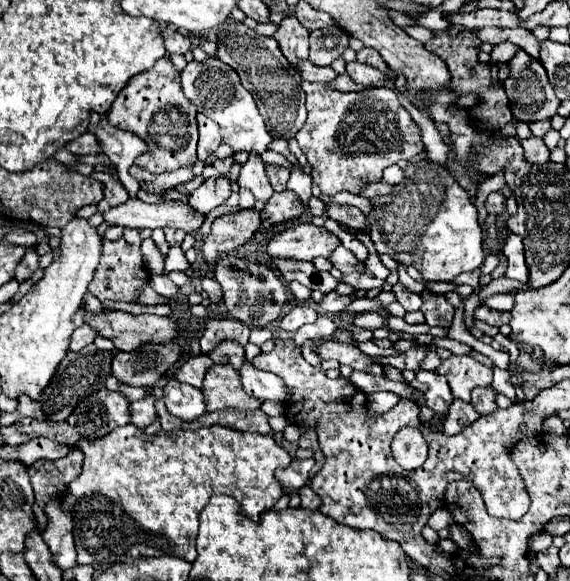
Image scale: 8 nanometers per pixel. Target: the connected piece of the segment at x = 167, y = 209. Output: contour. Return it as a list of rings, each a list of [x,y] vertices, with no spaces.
[[[127,200],[121,206],[109,208],[103,212],[107,224],[119,224],[125,228],[179,228],[185,232],[197,232],[205,220],[199,212],[191,210],[187,204],[179,202],[161,202],[145,204],[141,200]]]

